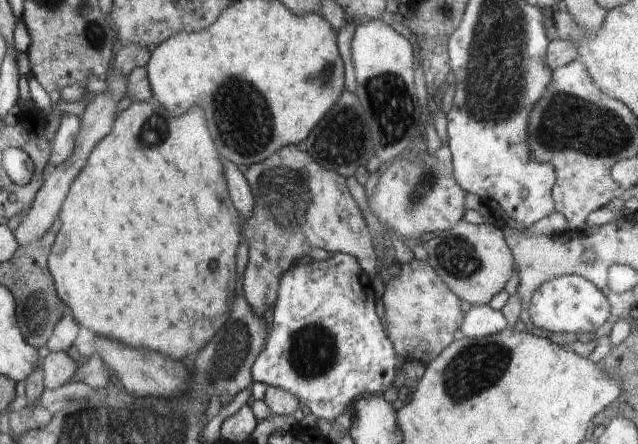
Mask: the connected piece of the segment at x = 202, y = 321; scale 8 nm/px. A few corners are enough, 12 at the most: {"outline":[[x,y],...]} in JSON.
{"outline":[[203,109],[119,113],[49,261],[99,337],[195,355],[241,219]]}

